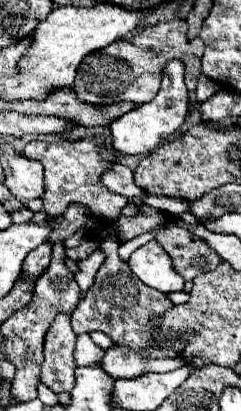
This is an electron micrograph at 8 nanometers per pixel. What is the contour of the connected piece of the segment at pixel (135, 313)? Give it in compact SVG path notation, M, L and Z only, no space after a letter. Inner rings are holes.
M114 236L102 240L100 248L104 250L106 260L96 274L94 286L84 294L84 300L80 300L80 304L72 312L70 320L72 320L74 334L82 334L84 330L102 330L112 338L112 342L126 344L146 358L178 356L178 352L182 352L182 348L186 346L184 338L168 340L166 344L152 342L152 330L154 330L152 318L172 308L172 302L162 292L152 290L132 274L128 264L118 258L118 240Z

